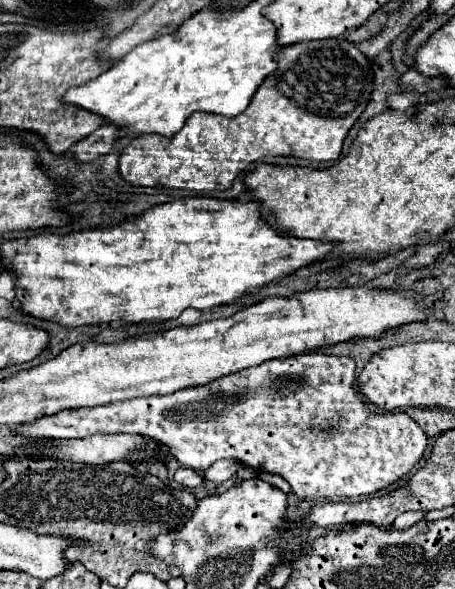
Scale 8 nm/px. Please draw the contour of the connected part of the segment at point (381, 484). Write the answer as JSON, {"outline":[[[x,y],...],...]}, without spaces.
{"outline":[[[305,354],[277,358],[261,366],[221,376],[209,384],[183,388],[167,396],[121,400],[97,408],[65,410],[17,426],[17,436],[33,438],[85,438],[95,432],[135,432],[163,440],[173,456],[187,468],[205,472],[221,458],[235,458],[255,470],[283,476],[299,500],[349,496],[357,482],[357,496],[373,494],[405,476],[423,456],[425,432],[405,412],[371,412],[355,388],[355,362],[347,356]]]}

